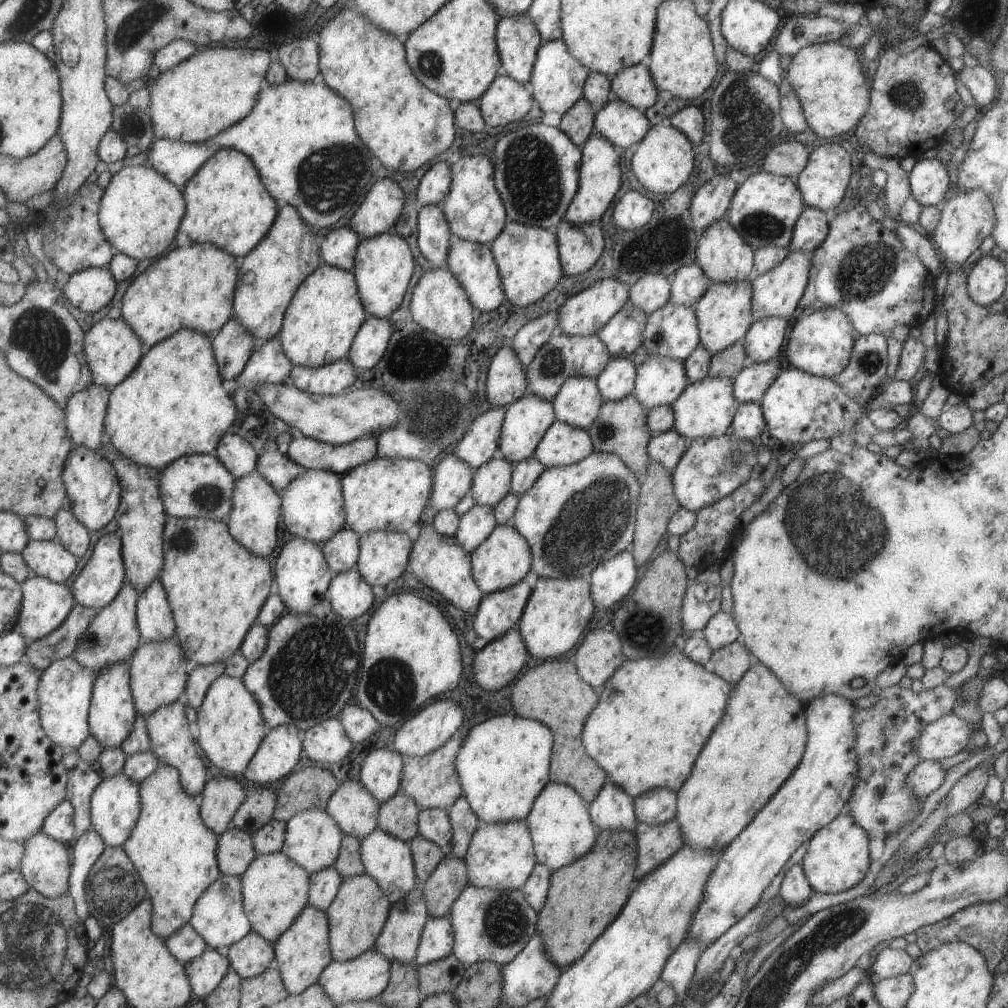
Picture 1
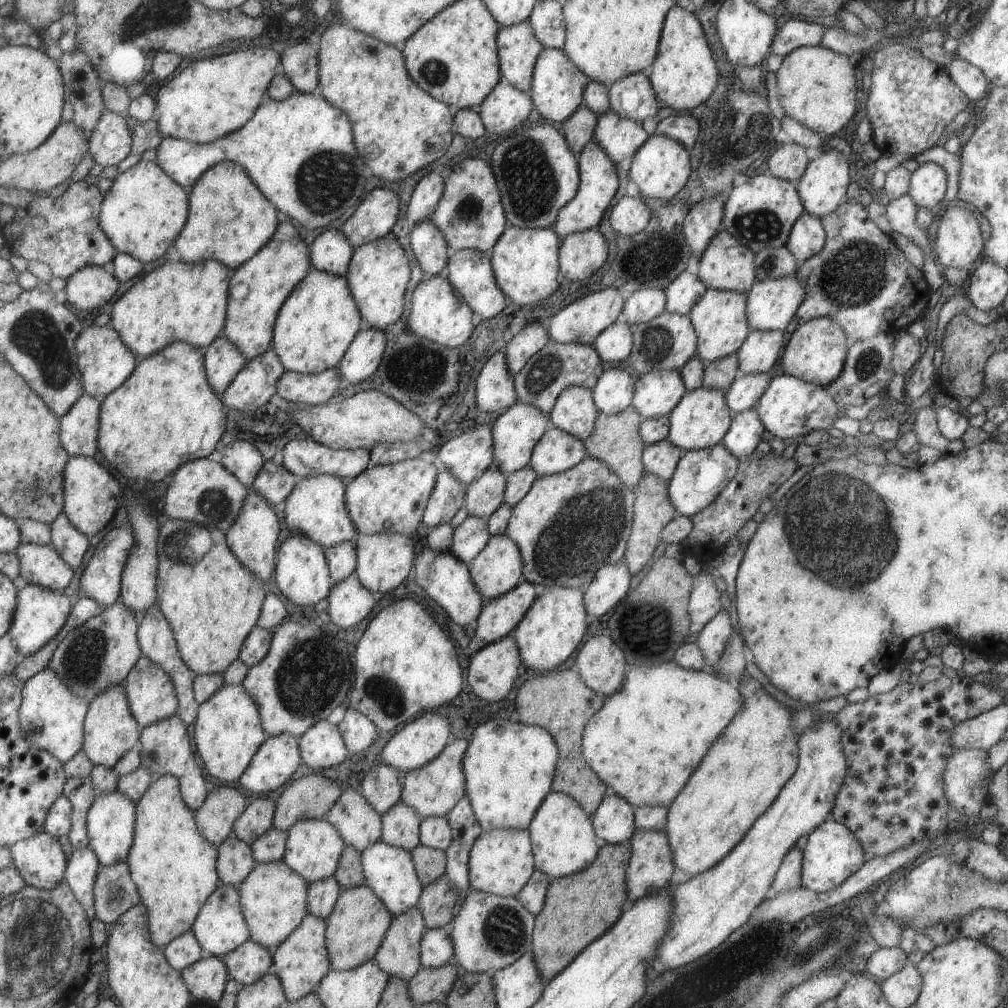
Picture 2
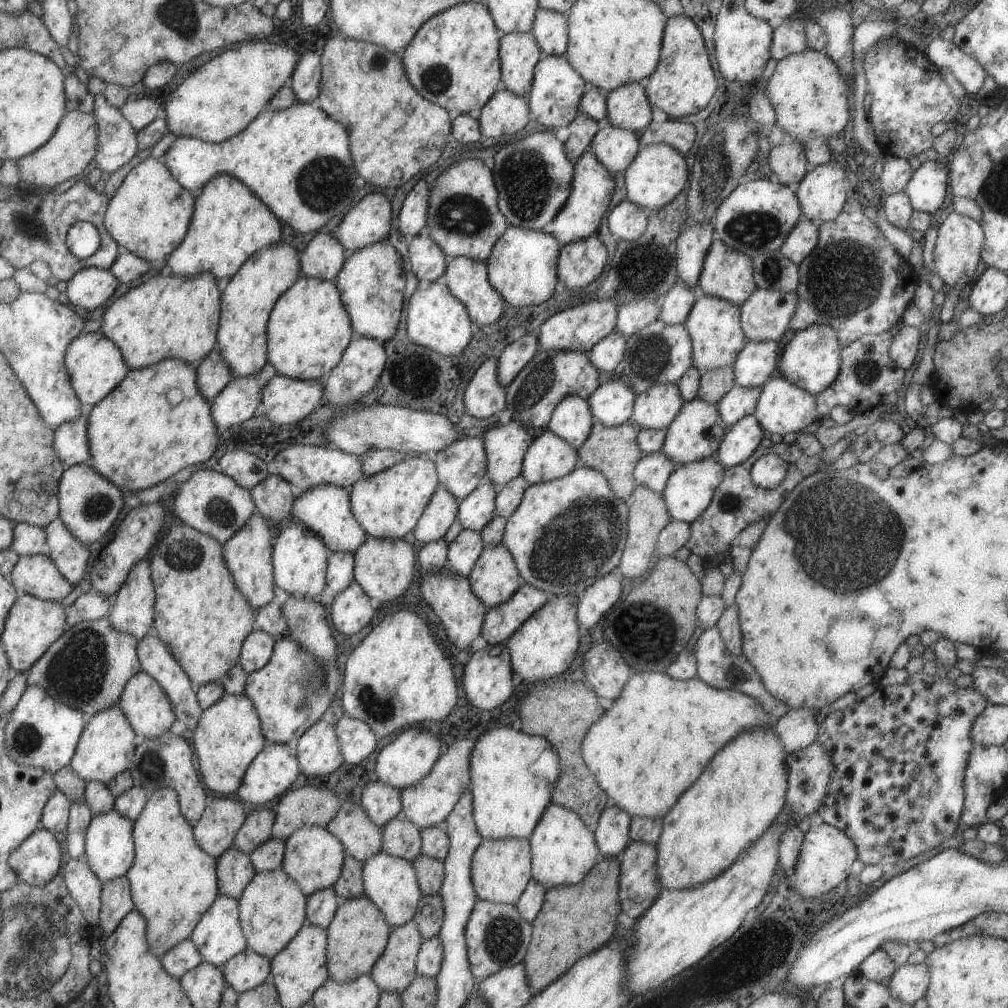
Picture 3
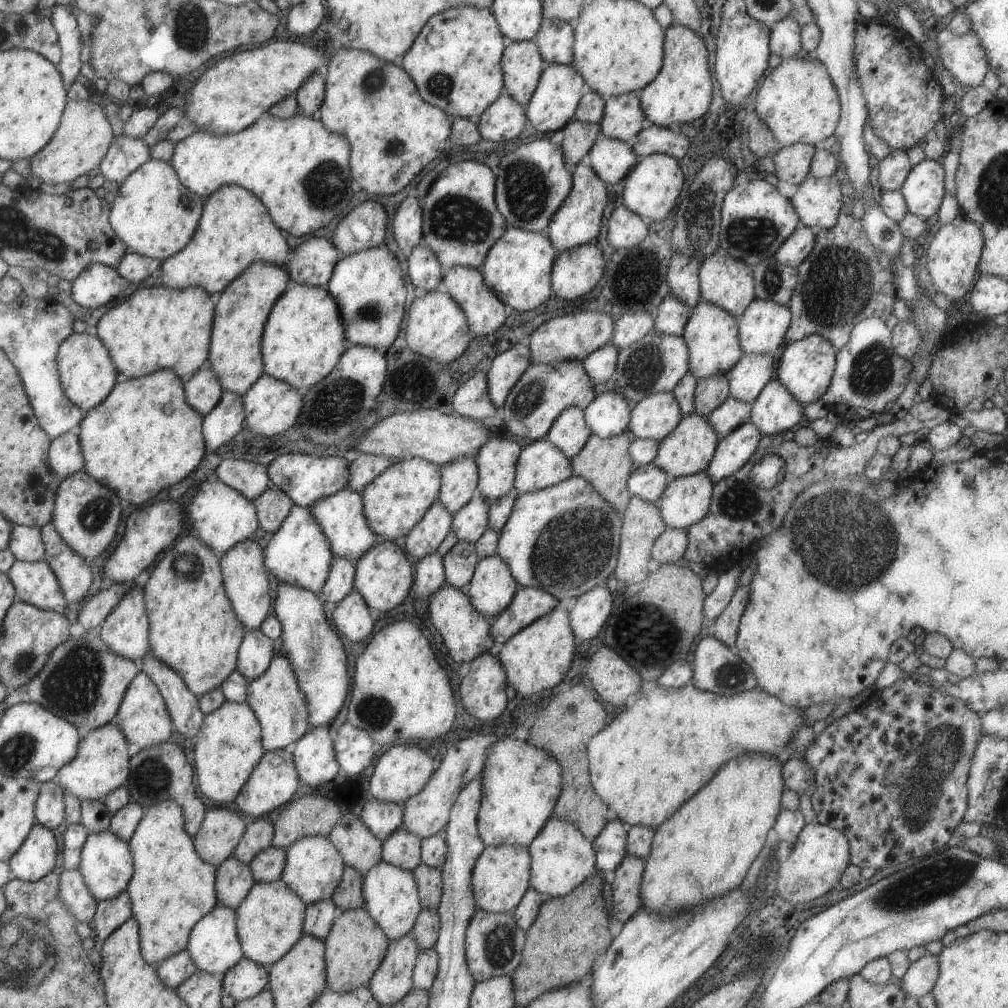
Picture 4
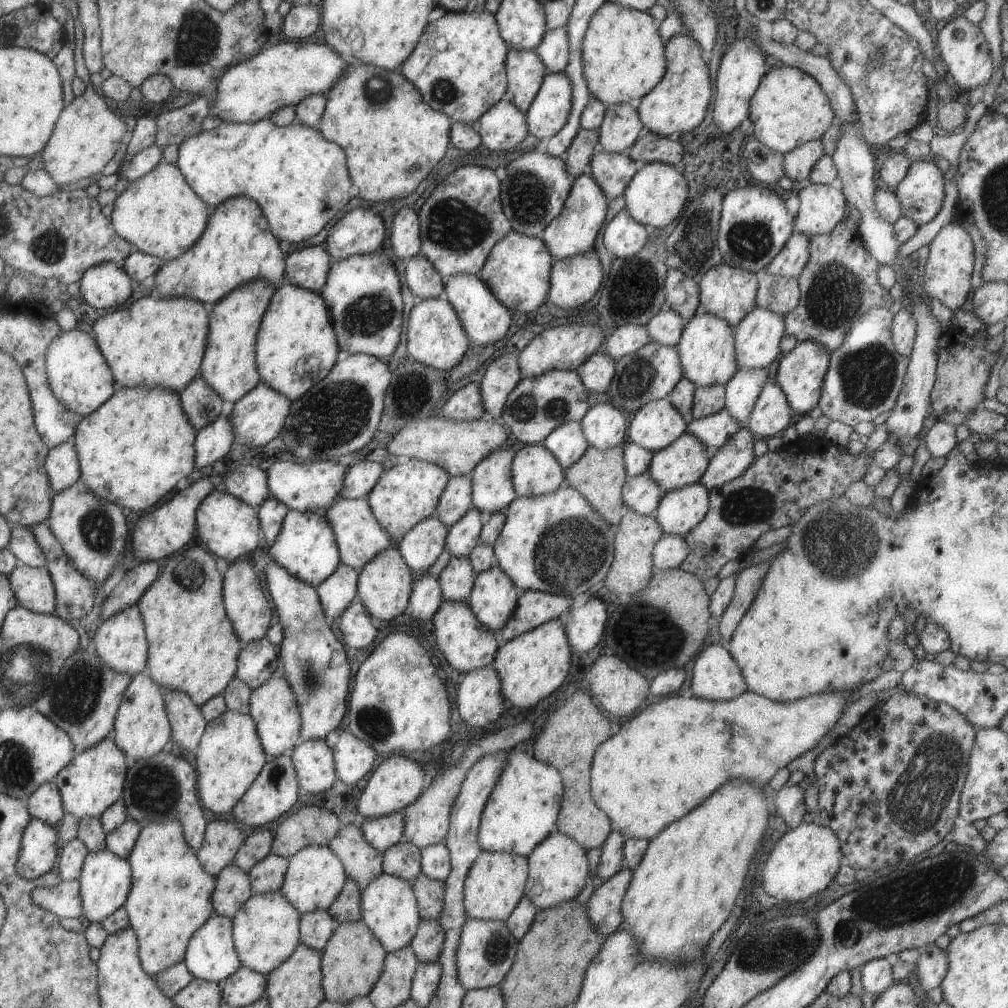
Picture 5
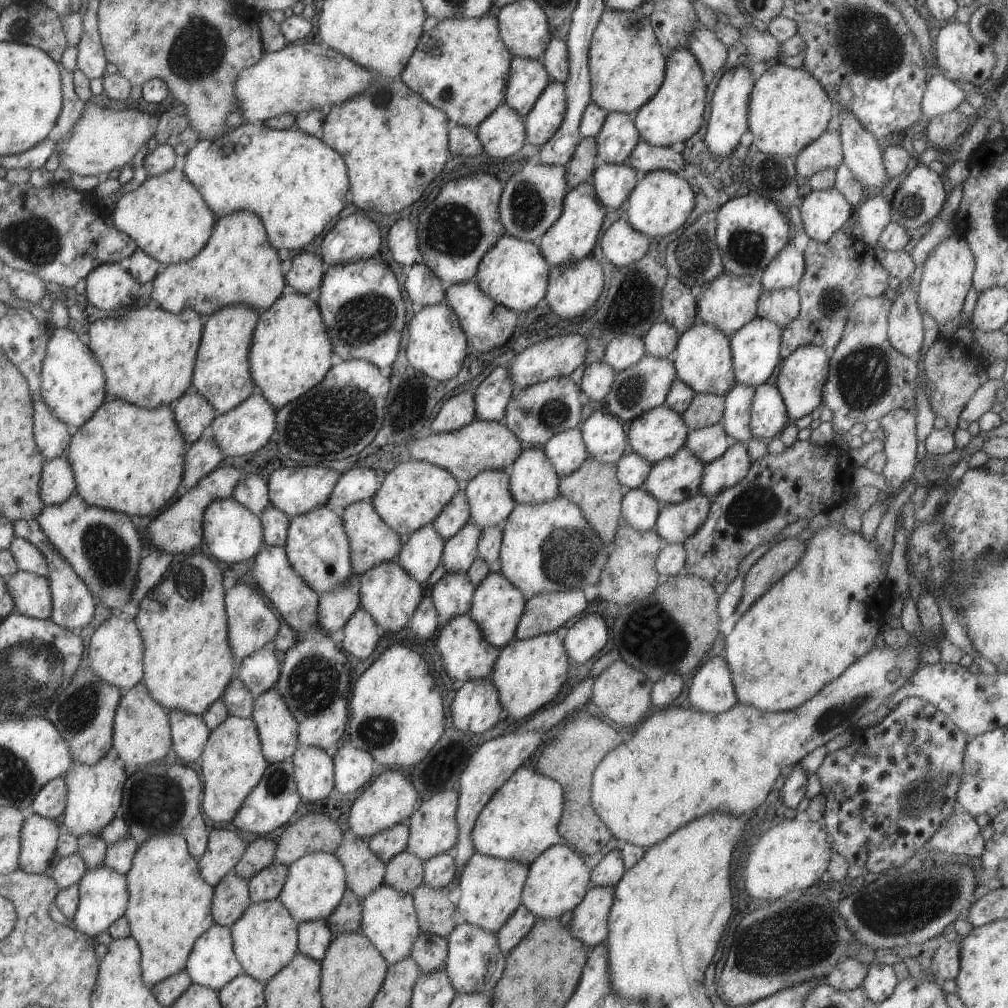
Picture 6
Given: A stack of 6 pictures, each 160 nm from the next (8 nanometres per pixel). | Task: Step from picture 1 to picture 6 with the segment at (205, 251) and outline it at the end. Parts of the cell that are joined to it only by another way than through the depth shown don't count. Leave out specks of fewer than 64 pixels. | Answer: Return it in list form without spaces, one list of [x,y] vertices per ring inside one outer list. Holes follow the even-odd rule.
[[[147,305],[141,308],[133,308],[133,310],[126,310],[126,314],[123,316],[118,316],[116,318],[104,318],[94,320],[88,326],[88,344],[87,346],[91,349],[95,360],[101,365],[105,377],[105,390],[107,397],[123,399],[131,404],[136,404],[141,408],[152,409],[159,405],[172,405],[175,400],[180,396],[183,396],[187,390],[191,389],[191,379],[193,374],[194,362],[196,359],[196,352],[199,348],[201,333],[202,333],[203,319],[200,314],[193,310],[192,308],[184,308],[182,311],[172,313],[162,309],[161,307],[148,308]]]

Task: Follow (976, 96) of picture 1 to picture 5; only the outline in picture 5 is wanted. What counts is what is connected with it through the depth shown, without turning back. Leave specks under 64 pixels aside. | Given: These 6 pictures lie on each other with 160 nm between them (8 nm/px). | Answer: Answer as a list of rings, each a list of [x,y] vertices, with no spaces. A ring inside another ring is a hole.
[[[963,15],[944,24],[937,33],[935,49],[937,56],[945,62],[949,72],[960,87],[962,93],[977,87],[983,87],[993,72],[991,57],[985,38],[979,31],[979,26],[971,24]]]

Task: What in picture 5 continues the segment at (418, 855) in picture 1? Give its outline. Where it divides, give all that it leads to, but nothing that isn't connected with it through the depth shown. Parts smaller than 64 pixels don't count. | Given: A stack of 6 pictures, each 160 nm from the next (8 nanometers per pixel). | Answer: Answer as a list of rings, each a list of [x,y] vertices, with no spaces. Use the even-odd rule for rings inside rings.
[[[419,873],[410,882],[415,893],[418,915],[423,920],[438,920],[445,894],[444,882]]]

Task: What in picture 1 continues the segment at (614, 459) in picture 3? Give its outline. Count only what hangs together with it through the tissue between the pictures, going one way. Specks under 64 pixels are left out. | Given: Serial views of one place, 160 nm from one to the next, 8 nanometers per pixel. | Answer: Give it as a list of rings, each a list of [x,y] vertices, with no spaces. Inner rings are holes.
[[[634,393],[618,401],[603,400],[597,416],[586,430],[594,450],[616,454],[638,478],[639,484],[644,480],[649,463],[646,446],[651,434],[646,425],[647,413],[648,410],[635,398]]]

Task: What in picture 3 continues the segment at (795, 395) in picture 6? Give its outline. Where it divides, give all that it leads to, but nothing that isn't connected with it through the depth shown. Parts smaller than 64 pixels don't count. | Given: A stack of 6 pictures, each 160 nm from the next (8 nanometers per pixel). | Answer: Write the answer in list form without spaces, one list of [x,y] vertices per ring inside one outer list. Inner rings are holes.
[[[812,324],[794,332],[793,338],[785,344],[781,352],[779,372],[791,384],[816,395],[825,390],[837,378],[840,363],[840,344],[835,330],[826,324]]]

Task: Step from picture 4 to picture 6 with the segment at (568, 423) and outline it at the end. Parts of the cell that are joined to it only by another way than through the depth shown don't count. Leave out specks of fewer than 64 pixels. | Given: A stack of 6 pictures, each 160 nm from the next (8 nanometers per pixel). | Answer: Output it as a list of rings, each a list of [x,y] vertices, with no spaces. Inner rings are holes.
[[[575,427],[549,437],[541,449],[549,459],[559,479],[579,468],[588,457],[581,431]]]

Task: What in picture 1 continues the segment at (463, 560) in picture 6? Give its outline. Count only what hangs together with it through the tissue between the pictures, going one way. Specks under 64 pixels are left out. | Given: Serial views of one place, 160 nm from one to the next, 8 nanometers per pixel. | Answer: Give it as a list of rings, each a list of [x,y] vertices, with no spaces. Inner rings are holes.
[[[505,457],[492,458],[472,474],[470,493],[478,505],[494,507],[510,493],[510,474],[513,464]]]

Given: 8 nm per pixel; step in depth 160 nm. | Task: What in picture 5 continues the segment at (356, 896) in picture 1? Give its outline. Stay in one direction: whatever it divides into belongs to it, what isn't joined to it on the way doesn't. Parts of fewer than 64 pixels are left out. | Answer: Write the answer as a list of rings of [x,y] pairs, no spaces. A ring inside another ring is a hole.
[[[361,919],[338,923],[320,953],[324,998],[344,1003],[367,995],[382,971],[385,955],[386,950]]]

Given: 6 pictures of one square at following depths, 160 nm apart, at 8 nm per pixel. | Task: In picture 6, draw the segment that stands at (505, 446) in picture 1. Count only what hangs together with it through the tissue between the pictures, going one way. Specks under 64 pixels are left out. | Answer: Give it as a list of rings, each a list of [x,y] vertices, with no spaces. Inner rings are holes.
[[[485,469],[462,485],[470,518],[479,528],[503,524],[516,505],[509,490],[507,470]]]

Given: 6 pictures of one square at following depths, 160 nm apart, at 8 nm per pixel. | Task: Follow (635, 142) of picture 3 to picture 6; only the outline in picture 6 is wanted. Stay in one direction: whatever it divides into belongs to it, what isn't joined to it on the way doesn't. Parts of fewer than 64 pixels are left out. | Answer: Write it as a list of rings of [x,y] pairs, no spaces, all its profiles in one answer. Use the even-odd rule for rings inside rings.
[[[599,163],[593,169],[589,182],[601,204],[612,210],[619,208],[640,177],[632,166]]]

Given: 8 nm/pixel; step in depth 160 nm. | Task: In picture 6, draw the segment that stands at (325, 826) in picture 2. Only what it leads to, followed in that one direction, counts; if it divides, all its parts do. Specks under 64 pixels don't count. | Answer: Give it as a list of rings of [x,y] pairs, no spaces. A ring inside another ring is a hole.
[[[312,852],[287,866],[287,876],[278,899],[298,924],[326,919],[339,904],[345,889],[345,871],[341,861],[333,853]]]

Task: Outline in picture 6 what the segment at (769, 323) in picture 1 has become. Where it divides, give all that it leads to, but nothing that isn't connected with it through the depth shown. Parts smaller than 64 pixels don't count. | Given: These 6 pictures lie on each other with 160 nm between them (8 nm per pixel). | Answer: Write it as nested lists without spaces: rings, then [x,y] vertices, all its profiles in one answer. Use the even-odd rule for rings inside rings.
[[[735,383],[733,388],[724,394],[724,411],[721,423],[731,441],[746,443],[752,436],[749,421],[754,386]]]

